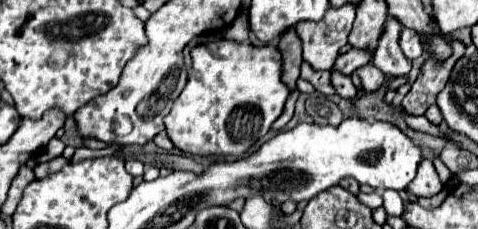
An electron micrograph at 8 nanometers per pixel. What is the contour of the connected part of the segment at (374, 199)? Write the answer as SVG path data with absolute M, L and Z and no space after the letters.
M376 191L370 194L365 194L365 193L360 192L357 195L357 198L360 200L360 202L368 206L370 209L378 208L382 206L382 203L383 203L382 196Z

